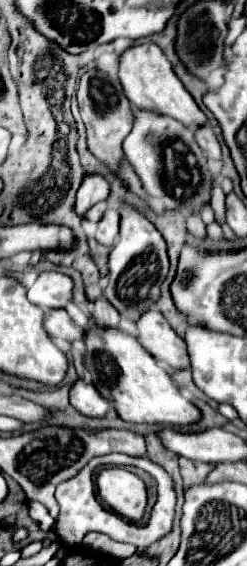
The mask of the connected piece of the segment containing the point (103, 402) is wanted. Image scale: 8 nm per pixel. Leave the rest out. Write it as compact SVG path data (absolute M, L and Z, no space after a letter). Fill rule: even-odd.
M77 379L71 387L71 405L87 417L105 417L105 413L109 411L109 401L101 397L95 385L81 379Z

